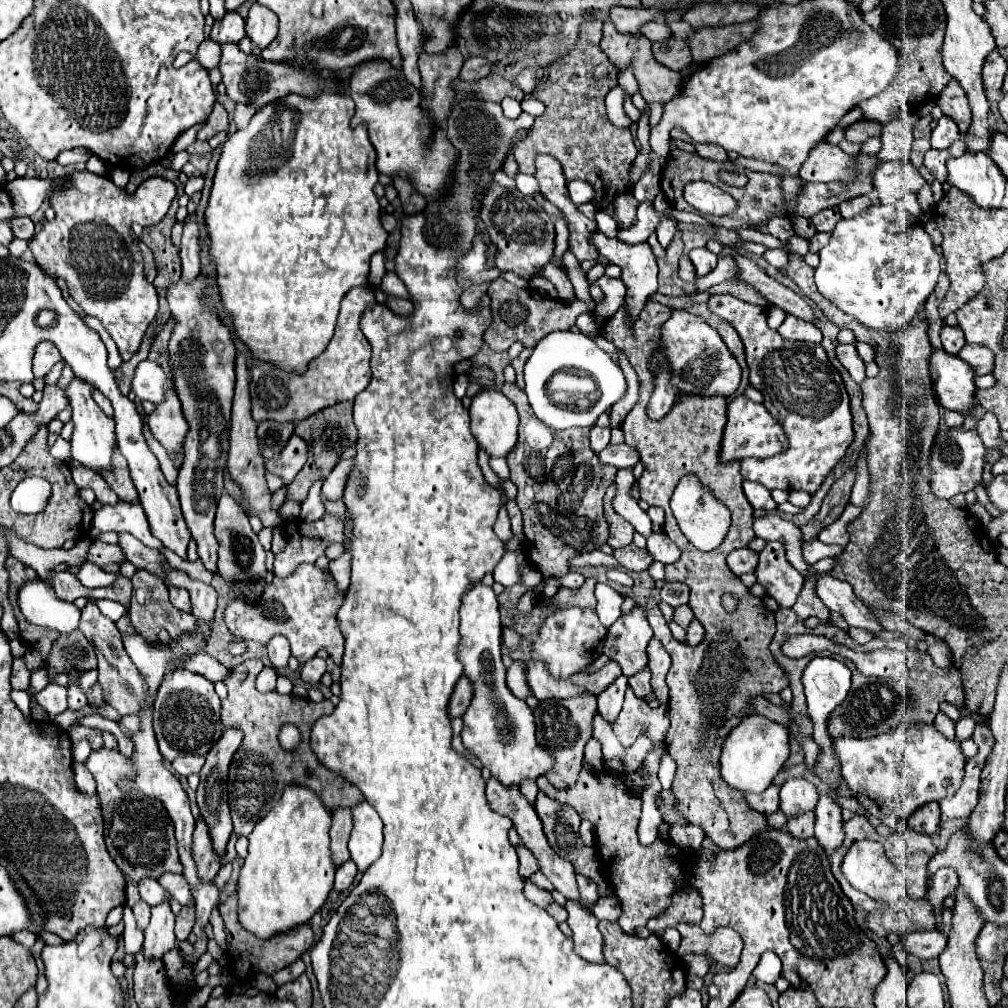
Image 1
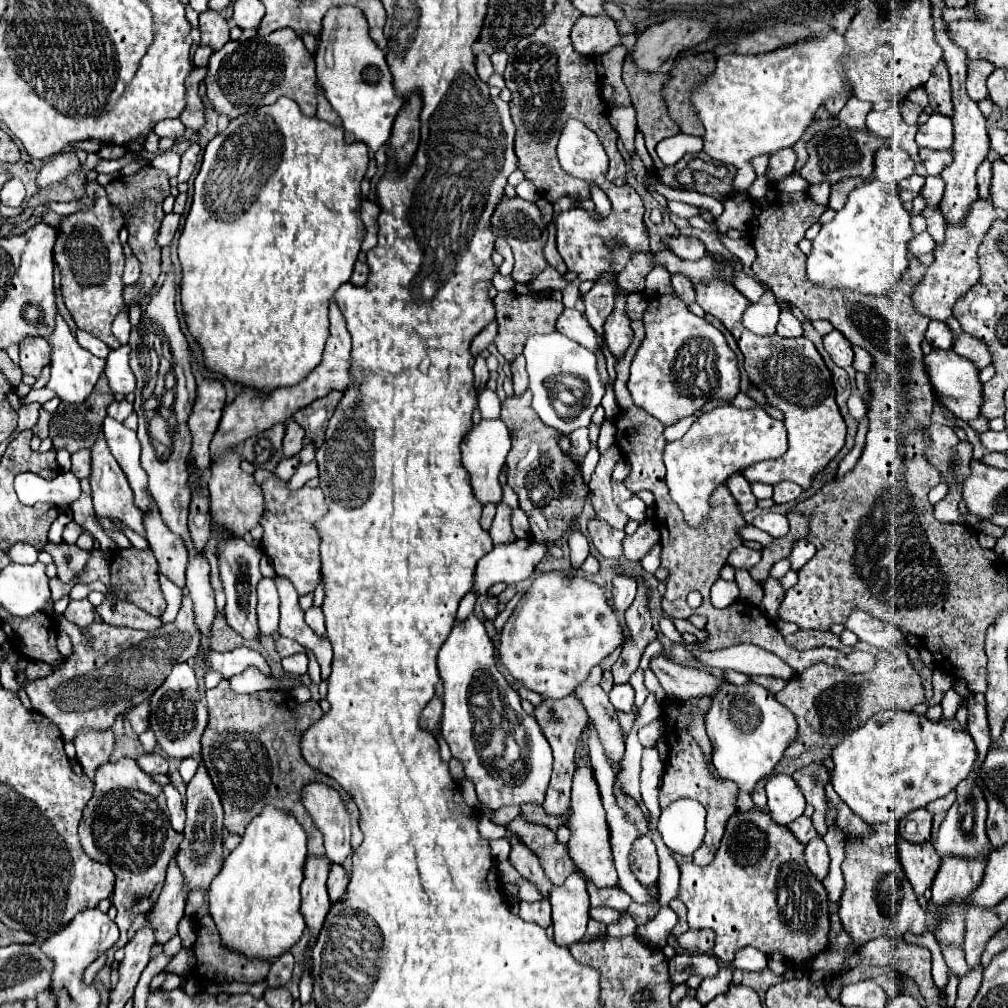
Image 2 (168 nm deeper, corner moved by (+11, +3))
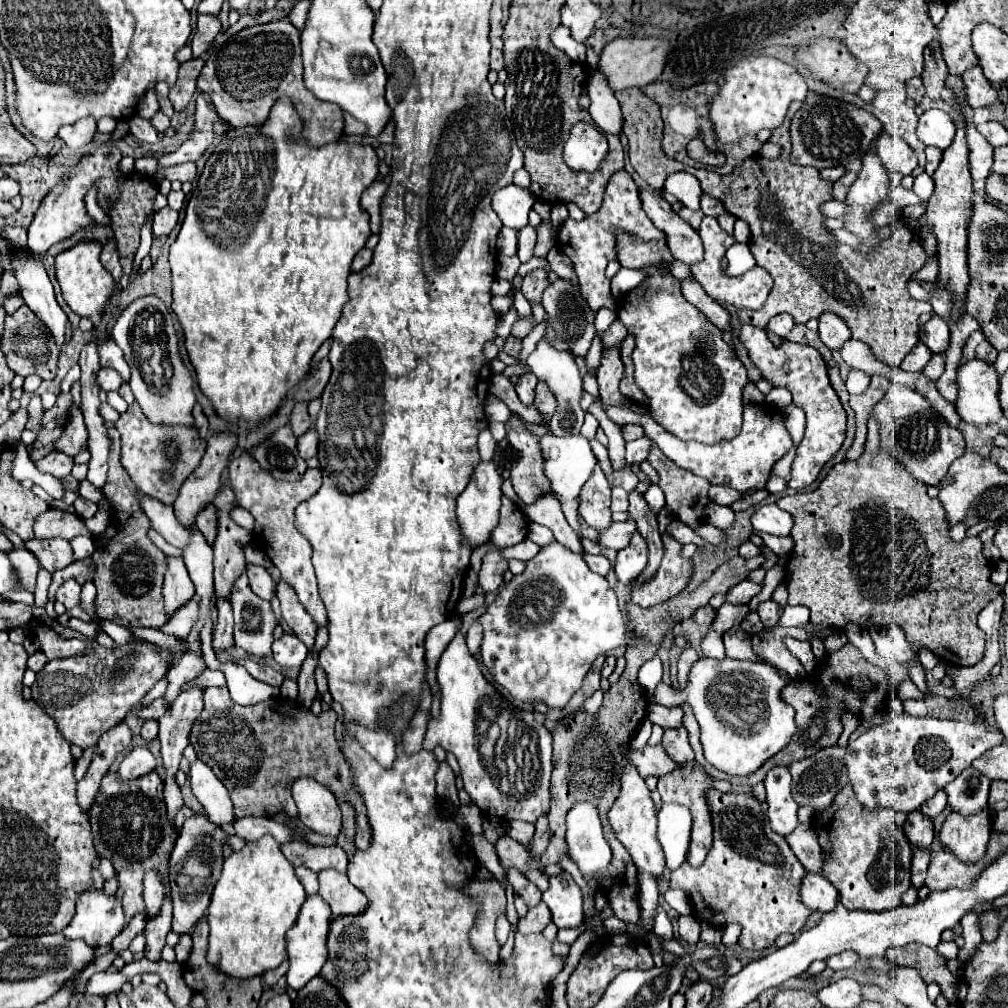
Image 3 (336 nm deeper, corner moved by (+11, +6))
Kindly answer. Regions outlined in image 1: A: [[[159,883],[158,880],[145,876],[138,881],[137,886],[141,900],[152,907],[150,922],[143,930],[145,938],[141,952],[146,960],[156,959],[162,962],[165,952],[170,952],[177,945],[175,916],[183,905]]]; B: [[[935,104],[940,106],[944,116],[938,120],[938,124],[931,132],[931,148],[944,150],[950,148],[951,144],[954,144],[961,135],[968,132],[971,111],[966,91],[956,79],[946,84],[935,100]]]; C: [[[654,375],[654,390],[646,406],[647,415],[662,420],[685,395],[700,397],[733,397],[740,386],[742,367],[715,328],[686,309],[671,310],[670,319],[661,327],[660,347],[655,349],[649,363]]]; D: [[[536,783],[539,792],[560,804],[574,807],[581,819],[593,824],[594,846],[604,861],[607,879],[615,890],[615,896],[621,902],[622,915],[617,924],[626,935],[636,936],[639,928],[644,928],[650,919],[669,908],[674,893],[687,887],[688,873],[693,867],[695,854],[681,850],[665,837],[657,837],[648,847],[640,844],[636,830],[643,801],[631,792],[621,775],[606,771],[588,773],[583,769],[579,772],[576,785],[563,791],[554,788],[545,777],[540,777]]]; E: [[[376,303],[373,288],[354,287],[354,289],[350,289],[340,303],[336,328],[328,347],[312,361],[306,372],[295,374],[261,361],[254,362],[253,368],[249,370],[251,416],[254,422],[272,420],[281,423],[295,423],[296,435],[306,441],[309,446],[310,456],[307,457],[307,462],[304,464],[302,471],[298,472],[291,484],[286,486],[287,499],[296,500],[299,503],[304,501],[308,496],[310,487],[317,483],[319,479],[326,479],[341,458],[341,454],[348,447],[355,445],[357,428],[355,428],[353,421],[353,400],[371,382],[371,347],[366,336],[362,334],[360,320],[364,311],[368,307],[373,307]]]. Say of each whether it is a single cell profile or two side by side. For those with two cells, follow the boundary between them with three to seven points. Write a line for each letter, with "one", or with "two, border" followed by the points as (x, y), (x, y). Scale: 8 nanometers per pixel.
A: two, border (152, 907), (166, 900), (175, 915)
B: two, border (944, 115), (947, 115), (957, 125), (960, 135)
C: one
D: one
E: two, border (352, 402), (345, 400), (324, 407), (295, 423)

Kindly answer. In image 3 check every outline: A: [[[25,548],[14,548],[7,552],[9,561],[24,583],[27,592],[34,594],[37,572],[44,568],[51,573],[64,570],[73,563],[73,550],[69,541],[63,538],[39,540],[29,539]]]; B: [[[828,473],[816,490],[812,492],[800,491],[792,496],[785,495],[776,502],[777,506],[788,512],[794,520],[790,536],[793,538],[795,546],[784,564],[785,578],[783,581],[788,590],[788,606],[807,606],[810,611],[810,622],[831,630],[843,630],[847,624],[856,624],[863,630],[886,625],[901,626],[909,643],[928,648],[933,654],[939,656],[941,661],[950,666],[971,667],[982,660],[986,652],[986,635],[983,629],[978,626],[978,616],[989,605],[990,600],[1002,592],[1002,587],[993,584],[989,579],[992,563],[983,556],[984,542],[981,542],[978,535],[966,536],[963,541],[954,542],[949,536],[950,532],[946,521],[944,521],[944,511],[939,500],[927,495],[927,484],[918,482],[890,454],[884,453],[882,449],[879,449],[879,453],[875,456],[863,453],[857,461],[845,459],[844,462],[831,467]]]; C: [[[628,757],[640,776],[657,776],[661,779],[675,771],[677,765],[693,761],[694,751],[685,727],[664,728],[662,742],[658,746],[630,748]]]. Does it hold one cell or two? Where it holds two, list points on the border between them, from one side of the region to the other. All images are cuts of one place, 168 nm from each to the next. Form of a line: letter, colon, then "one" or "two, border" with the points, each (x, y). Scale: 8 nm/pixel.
A: two, border (25, 549), (34, 556), (40, 567)
B: one
C: two, border (661, 743), (666, 755), (678, 764)

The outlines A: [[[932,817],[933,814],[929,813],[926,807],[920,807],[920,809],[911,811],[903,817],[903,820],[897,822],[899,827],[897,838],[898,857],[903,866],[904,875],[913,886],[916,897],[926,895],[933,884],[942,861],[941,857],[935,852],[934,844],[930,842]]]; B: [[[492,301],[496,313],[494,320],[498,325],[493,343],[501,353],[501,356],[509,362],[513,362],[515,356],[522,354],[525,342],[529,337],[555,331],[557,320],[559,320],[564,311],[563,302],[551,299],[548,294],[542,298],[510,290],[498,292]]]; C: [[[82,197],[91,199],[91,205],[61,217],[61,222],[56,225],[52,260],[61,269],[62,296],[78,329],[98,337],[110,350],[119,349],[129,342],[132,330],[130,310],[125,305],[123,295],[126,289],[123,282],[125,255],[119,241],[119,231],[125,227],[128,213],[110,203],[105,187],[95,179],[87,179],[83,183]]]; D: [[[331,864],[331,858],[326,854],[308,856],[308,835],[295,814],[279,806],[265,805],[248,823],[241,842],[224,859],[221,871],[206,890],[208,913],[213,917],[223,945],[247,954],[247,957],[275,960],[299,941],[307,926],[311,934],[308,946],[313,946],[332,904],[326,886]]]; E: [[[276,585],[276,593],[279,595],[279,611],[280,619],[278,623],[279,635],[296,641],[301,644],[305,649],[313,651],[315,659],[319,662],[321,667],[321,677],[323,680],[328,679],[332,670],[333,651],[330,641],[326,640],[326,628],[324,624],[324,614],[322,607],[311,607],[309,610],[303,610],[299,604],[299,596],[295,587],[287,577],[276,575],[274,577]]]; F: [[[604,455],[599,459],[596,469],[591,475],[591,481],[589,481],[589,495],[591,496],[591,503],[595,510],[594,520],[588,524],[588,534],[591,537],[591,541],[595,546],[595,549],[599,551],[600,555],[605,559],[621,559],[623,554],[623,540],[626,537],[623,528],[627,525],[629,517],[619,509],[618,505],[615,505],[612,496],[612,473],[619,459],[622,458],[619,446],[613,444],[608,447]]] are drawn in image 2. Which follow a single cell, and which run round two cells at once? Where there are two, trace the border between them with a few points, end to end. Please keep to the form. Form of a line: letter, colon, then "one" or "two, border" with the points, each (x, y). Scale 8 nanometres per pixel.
A: two, border (898, 836), (900, 835), (910, 842), (929, 842)
B: one
C: two, border (125, 305), (114, 317), (110, 327), (112, 333), (122, 345)
D: two, border (308, 856), (303, 865), (303, 877), (299, 885), (300, 909), (306, 925)
E: two, border (305, 610), (304, 620), (318, 634), (325, 636)
F: two, border (593, 521), (596, 519), (602, 520), (611, 527), (623, 531)

